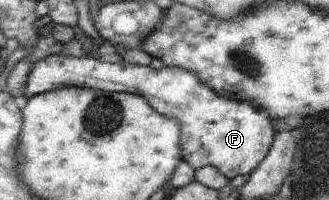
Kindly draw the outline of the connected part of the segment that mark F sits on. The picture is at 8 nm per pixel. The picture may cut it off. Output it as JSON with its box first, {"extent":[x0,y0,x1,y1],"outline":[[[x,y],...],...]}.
{"extent":[23,54,276,180],"outline":[[[88,54],[83,57],[49,55],[31,65],[25,82],[23,101],[37,94],[63,87],[139,95],[161,116],[175,118],[181,128],[181,158],[197,170],[203,166],[217,168],[229,180],[250,175],[265,160],[276,131],[272,119],[262,108],[251,102],[237,102],[235,98],[219,96],[205,86],[196,74],[179,67],[164,65],[159,70],[137,66],[126,61],[109,63]]]}

